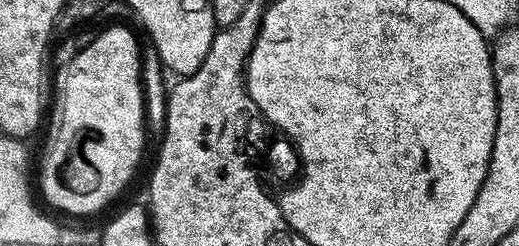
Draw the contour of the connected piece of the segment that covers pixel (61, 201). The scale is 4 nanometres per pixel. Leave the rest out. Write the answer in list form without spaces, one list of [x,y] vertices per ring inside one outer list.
[[[109,28],[106,32],[97,32],[93,40],[64,69],[65,85],[61,88],[61,121],[57,124],[57,137],[53,140],[53,145],[49,148],[49,153],[45,156],[45,165],[41,168],[41,192],[45,195],[45,200],[53,208],[58,208],[61,212],[70,212],[73,216],[89,216],[92,212],[97,212],[100,208],[105,208],[109,200],[113,200],[129,184],[129,179],[133,176],[133,171],[137,168],[137,163],[141,160],[141,151],[147,145],[147,129],[145,127],[145,97],[143,95],[143,81],[141,78],[141,62],[143,59],[142,49],[137,49],[137,40],[133,37],[133,32],[129,28]]]

